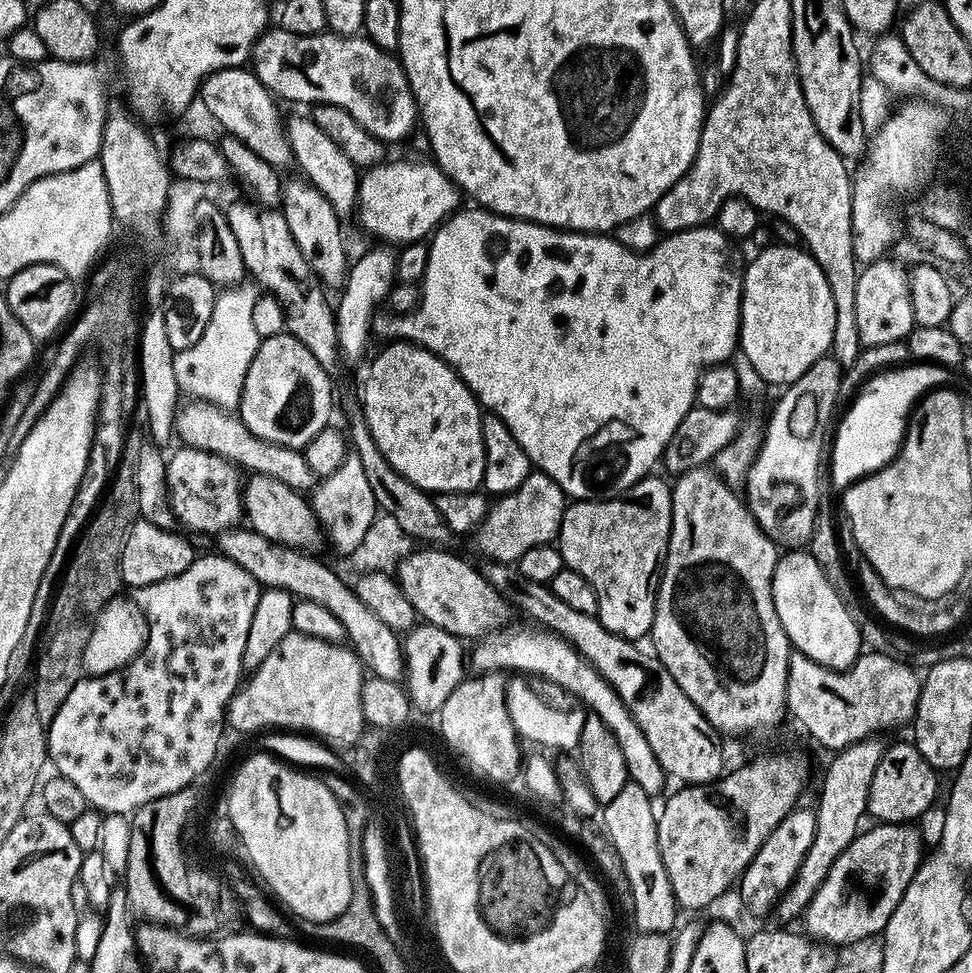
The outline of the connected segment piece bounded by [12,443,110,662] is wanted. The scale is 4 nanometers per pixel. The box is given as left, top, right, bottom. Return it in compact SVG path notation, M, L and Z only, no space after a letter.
M93 443L91 454L88 456L86 472L83 474L82 482L78 486L78 494L70 506L70 514L66 514L66 522L62 522L62 534L58 534L58 542L54 546L54 554L48 563L46 574L42 574L42 582L38 586L38 594L34 598L34 610L30 610L30 622L26 622L26 634L22 634L19 646L12 655L13 661L20 660L31 661L38 648L38 641L42 636L45 619L48 615L50 601L54 595L54 581L63 573L66 567L66 561L80 535L84 531L91 515L96 511L108 484L110 478L110 469L106 462L106 454L102 446Z

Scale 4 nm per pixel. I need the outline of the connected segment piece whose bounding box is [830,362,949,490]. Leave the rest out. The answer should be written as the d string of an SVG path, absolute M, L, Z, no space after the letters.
M916 362L909 366L897 366L891 370L885 370L872 377L864 385L856 399L847 405L848 413L840 420L840 429L836 432L836 441L831 441L830 456L832 452L832 480L840 487L840 490L847 489L848 485L869 476L890 463L900 445L904 443L904 434L908 421L918 403L925 394L949 383L949 373L943 367L927 362Z

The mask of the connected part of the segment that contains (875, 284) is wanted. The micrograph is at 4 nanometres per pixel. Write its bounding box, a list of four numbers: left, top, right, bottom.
[856,258,916,348]

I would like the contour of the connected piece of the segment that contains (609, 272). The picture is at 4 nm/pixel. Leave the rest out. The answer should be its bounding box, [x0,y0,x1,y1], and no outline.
[404,206,742,500]

